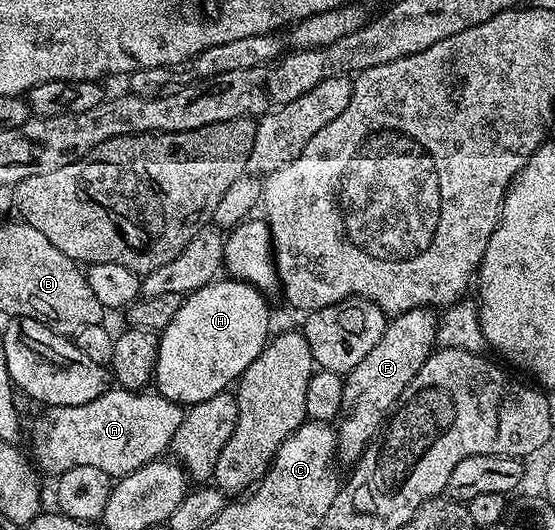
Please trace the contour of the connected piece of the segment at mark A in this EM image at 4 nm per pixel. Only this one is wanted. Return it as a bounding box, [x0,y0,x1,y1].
[31,388,185,476]

